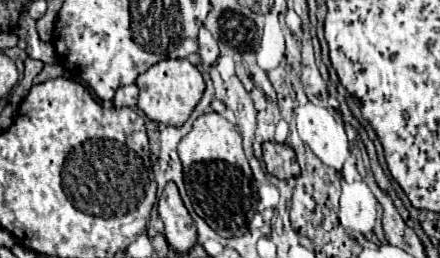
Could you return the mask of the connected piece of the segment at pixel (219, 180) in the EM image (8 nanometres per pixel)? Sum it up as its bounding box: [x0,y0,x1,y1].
[178,112,258,238]

